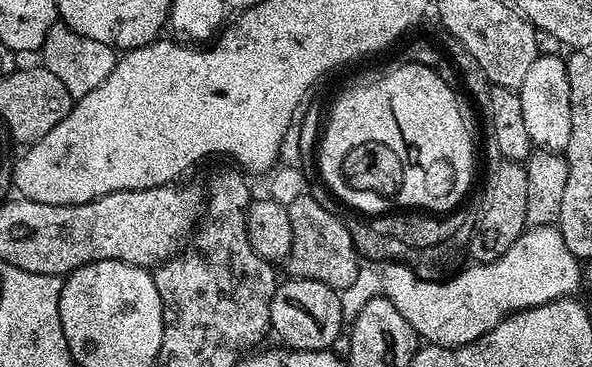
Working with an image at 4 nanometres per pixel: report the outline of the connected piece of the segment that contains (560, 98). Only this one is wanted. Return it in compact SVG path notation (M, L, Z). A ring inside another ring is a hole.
M538 55L527 70L519 92L527 135L531 135L534 146L553 153L565 150L567 139L571 139L571 87L567 83L565 61L557 55Z

